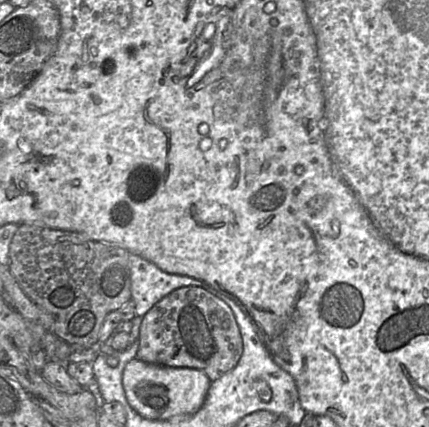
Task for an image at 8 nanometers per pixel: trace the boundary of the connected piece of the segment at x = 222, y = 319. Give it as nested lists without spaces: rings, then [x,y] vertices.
[[[197,286],[181,287],[172,291],[167,296],[162,298],[159,302],[157,302],[142,318],[138,341],[139,348],[136,359],[154,365],[197,369],[204,372],[211,381],[217,380],[218,378],[232,370],[237,365],[243,352],[243,341],[241,333],[231,309],[220,298],[208,292],[207,290]]]

